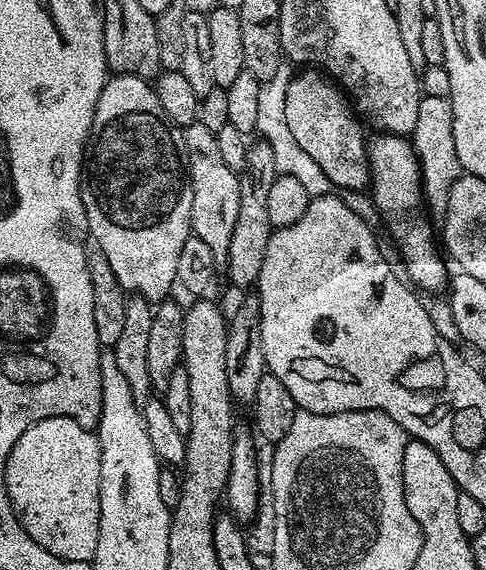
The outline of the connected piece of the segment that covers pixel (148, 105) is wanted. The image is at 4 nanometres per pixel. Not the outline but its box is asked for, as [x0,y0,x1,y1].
[80,75,192,303]

